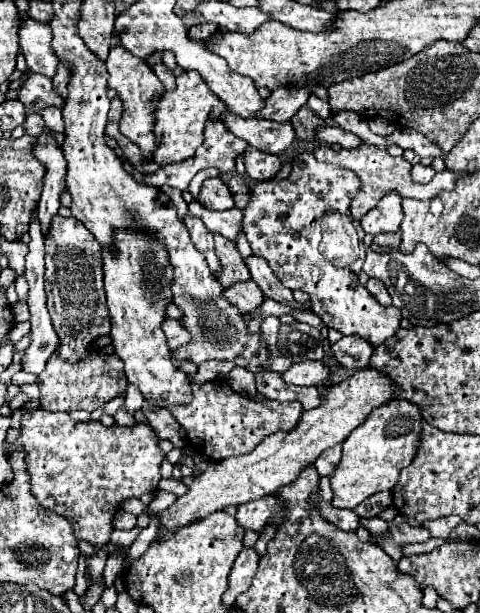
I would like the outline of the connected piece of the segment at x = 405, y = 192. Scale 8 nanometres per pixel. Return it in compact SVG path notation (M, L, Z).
M363 142L361 146L357 148L341 148L341 150L333 150L331 146L323 146L319 144L313 152L313 156L317 160L323 160L323 162L329 162L329 164L339 164L339 166L345 166L349 170L353 170L359 178L361 178L361 194L357 194L357 198L353 200L353 206L351 206L351 216L353 220L361 220L369 210L373 210L377 206L377 202L389 194L391 190L393 192L399 192L401 198L415 198L415 200L433 200L435 196L439 196L441 192L445 190L453 190L455 188L455 176L453 174L437 174L431 184L417 184L411 180L411 164L405 160L405 158L393 158L385 148L379 148L379 146L373 146L373 144L367 144Z

